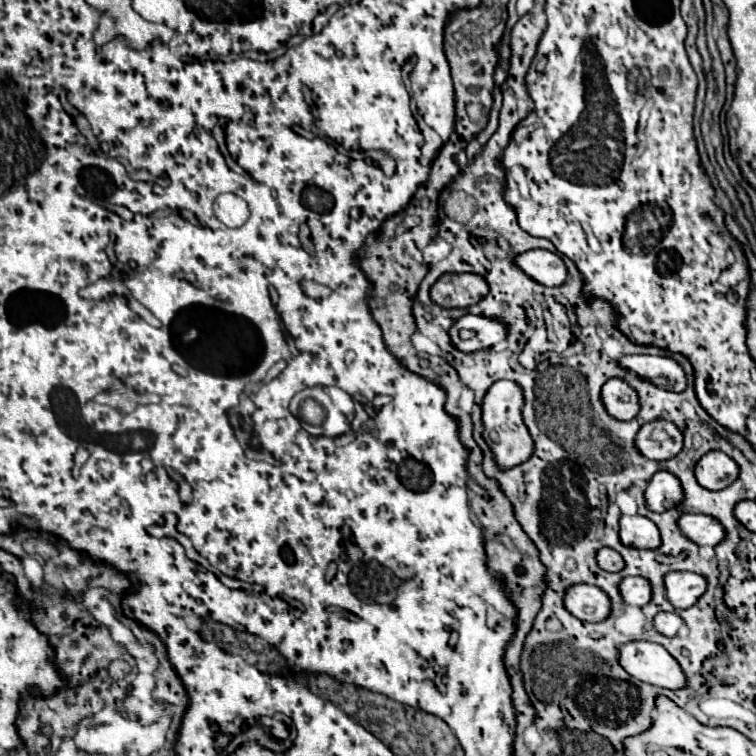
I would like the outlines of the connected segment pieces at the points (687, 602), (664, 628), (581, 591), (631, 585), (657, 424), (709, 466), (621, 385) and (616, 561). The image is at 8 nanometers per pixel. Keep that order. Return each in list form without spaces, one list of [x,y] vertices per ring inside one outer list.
[[[670,572],[666,574],[666,598],[674,608],[690,608],[704,594],[708,580],[696,572]]]
[[[660,612],[654,618],[654,626],[664,636],[676,636],[680,626],[684,626],[684,620],[678,616],[678,612]]]
[[[576,584],[568,588],[564,606],[584,622],[602,622],[612,612],[610,596],[598,586],[590,584]]]
[[[626,576],[620,588],[622,588],[622,598],[630,606],[646,606],[652,600],[652,584],[642,576]]]
[[[654,420],[640,428],[638,432],[638,450],[650,460],[668,460],[682,452],[684,434],[674,422]]]
[[[712,450],[696,464],[696,480],[708,490],[730,486],[740,474],[740,466],[724,452]]]
[[[612,378],[602,386],[602,400],[606,410],[618,420],[632,420],[640,412],[638,392],[624,378]]]
[[[602,548],[598,554],[596,554],[596,560],[598,560],[598,566],[606,572],[620,572],[626,564],[624,564],[624,558],[612,550],[612,548]]]

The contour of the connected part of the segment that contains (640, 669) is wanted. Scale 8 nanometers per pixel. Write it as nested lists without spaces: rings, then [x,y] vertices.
[[[630,642],[622,646],[620,664],[630,676],[668,690],[686,688],[688,678],[670,652],[654,642]]]

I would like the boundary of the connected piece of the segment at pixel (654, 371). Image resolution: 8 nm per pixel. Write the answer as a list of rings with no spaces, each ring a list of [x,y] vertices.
[[[632,354],[632,356],[624,356],[620,360],[620,364],[624,368],[630,368],[632,372],[638,372],[638,376],[642,376],[644,380],[658,384],[660,388],[666,388],[672,392],[684,392],[686,390],[686,372],[670,356]]]

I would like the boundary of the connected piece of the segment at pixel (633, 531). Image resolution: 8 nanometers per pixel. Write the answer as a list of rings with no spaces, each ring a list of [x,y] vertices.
[[[622,516],[620,520],[620,540],[632,548],[656,550],[662,544],[658,526],[644,516]]]

